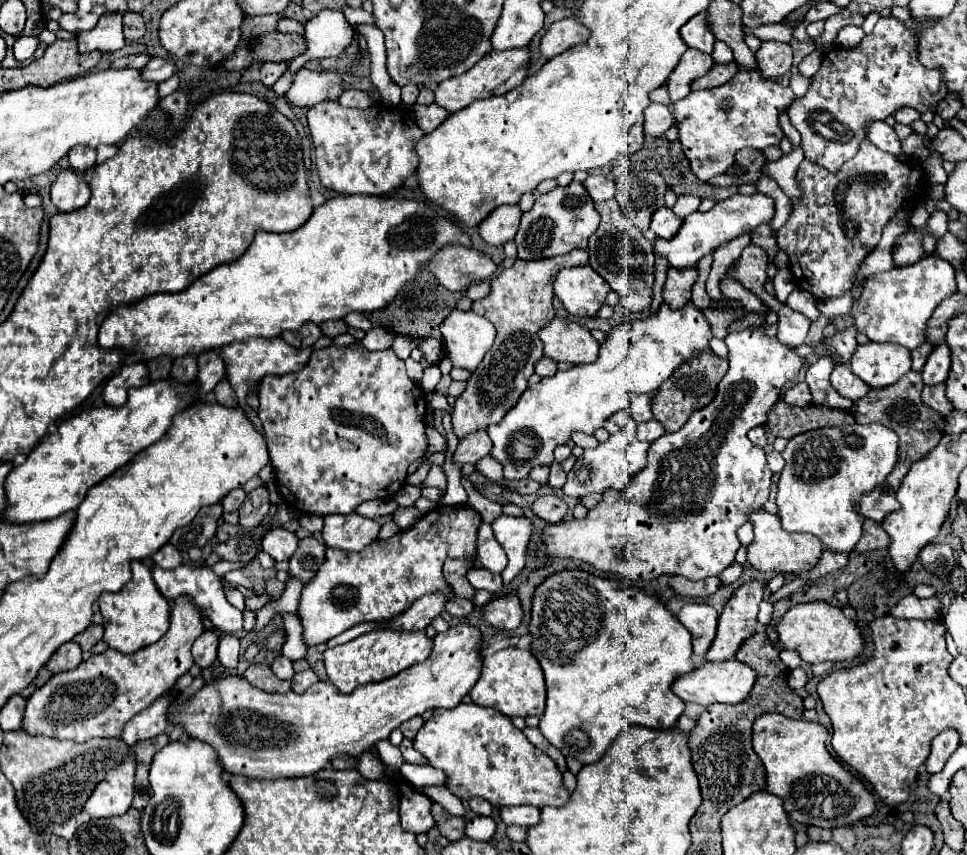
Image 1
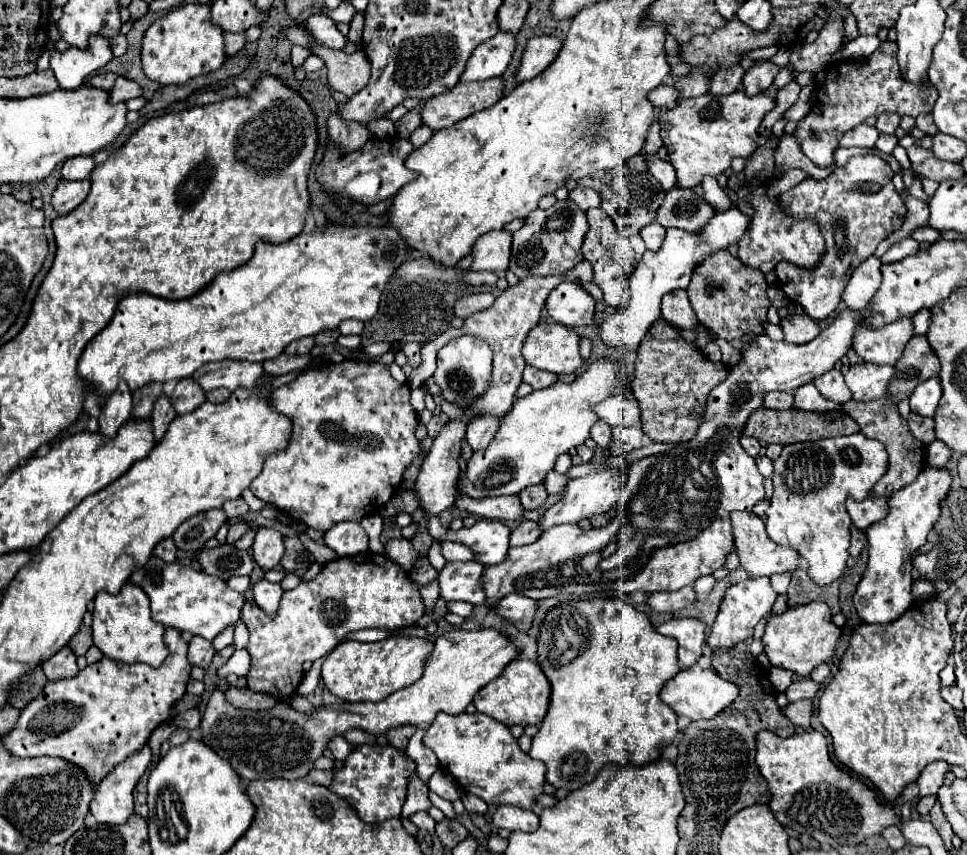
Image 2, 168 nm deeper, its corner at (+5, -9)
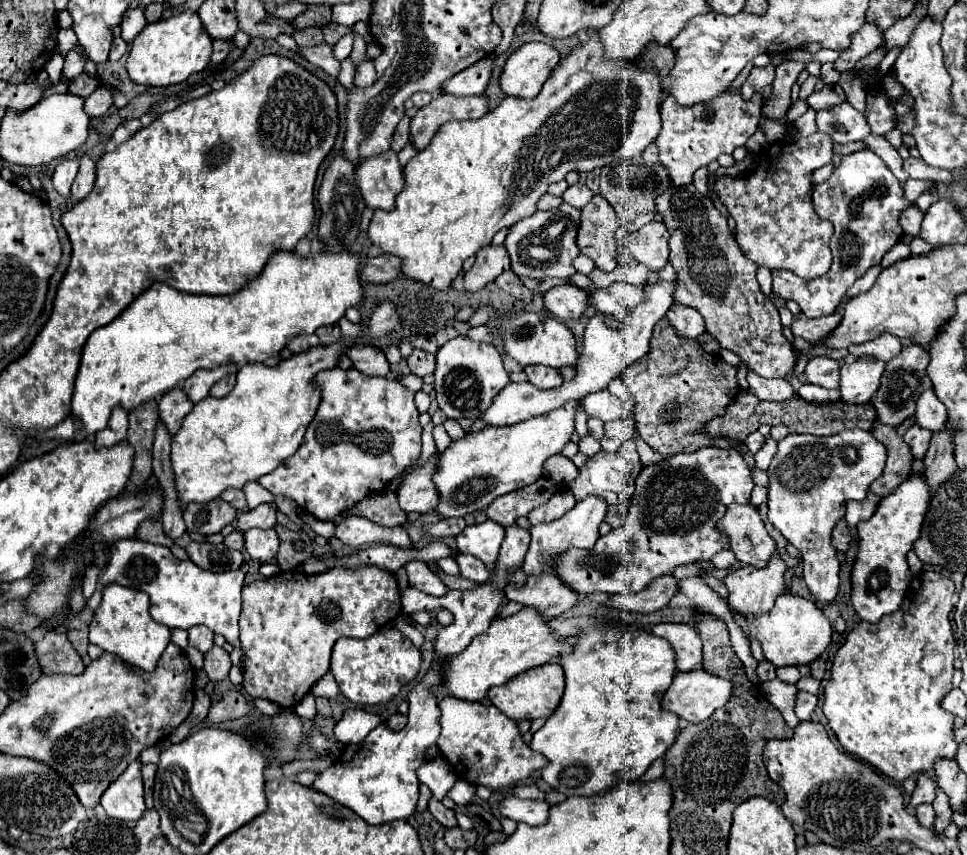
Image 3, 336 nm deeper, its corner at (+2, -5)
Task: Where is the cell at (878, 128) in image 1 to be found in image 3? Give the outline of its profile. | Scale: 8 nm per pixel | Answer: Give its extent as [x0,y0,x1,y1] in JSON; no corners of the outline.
[816,101,870,143]

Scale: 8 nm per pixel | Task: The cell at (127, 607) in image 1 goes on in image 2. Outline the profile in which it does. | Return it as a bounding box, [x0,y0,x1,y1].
[93,583,167,667]

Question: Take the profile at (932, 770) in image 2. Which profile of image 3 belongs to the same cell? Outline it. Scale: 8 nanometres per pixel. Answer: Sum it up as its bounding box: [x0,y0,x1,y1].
[910,773,936,807]

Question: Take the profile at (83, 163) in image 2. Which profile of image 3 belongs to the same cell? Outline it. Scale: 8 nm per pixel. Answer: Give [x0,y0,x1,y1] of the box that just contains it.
[52,159,78,199]

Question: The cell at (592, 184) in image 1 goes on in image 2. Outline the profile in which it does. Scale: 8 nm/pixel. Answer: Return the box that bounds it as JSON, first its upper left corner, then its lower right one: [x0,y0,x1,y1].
[569,187,601,211]

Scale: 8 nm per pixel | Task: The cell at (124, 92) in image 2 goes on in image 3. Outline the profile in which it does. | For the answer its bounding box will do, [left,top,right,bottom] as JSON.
[84,87,112,119]

